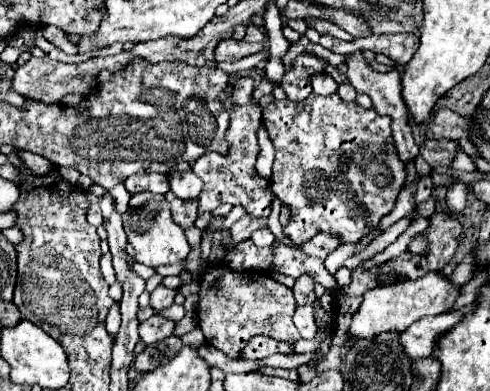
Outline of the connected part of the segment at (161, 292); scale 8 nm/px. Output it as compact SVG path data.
M159 285L159 287L151 293L151 303L149 303L149 305L153 307L155 313L159 313L161 309L173 305L173 297L175 297L175 293L177 293L177 291L167 289L165 285Z

